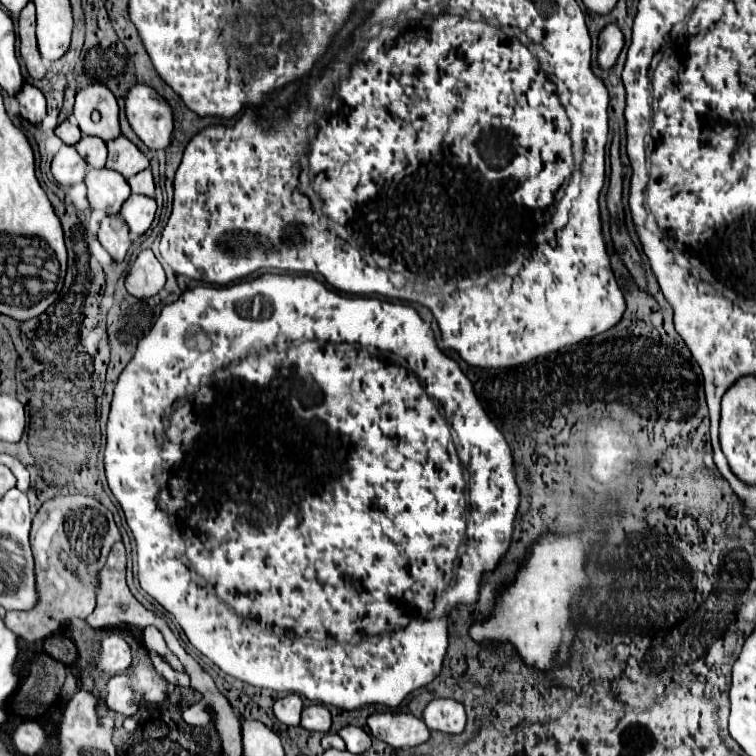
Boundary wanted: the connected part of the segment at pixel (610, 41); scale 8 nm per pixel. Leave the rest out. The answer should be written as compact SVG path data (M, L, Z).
M607 23L599 33L599 55L597 61L603 69L611 69L623 49L623 33L615 23Z

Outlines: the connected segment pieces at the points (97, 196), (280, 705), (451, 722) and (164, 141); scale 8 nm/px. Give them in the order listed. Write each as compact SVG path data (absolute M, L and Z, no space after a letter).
M91 169L85 183L91 207L103 209L107 215L119 213L123 201L131 195L127 179L113 169Z
M291 693L291 695L285 695L285 697L281 697L281 699L277 699L275 705L273 705L275 717L277 717L281 723L289 725L289 727L299 725L301 709L303 709L303 701L301 701L299 695L293 695L293 693Z
M433 699L423 711L423 721L429 729L435 729L435 731L463 733L465 709L455 699Z
M137 83L125 97L125 113L137 137L151 149L167 149L173 135L173 109L171 105L145 83Z

